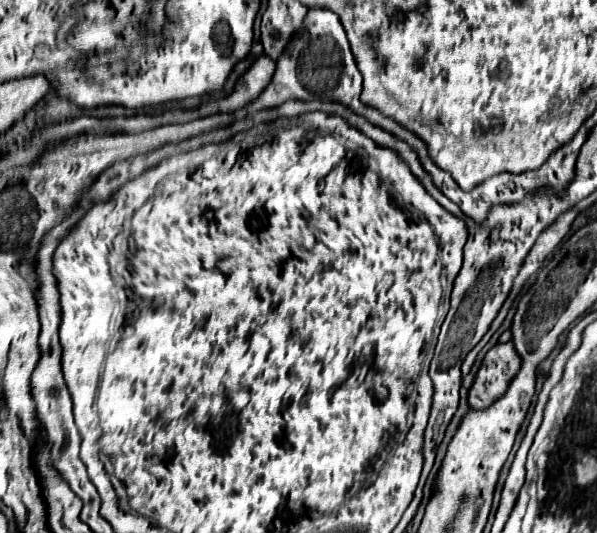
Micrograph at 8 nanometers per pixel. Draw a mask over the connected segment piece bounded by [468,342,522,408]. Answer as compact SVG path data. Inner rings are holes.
M510 342L498 344L482 360L482 366L474 378L474 384L468 392L470 408L486 408L494 398L500 398L510 384L510 378L518 374L522 360L518 358Z

